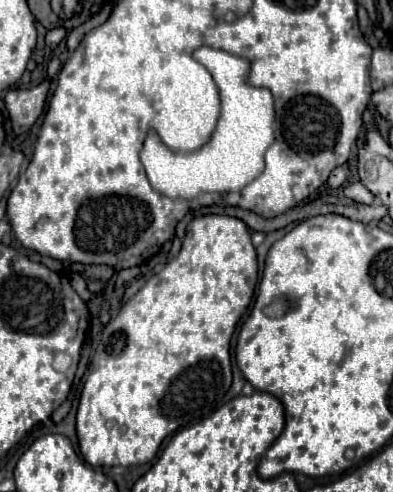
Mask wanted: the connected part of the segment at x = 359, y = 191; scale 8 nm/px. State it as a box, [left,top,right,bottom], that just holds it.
[343,181,375,205]

